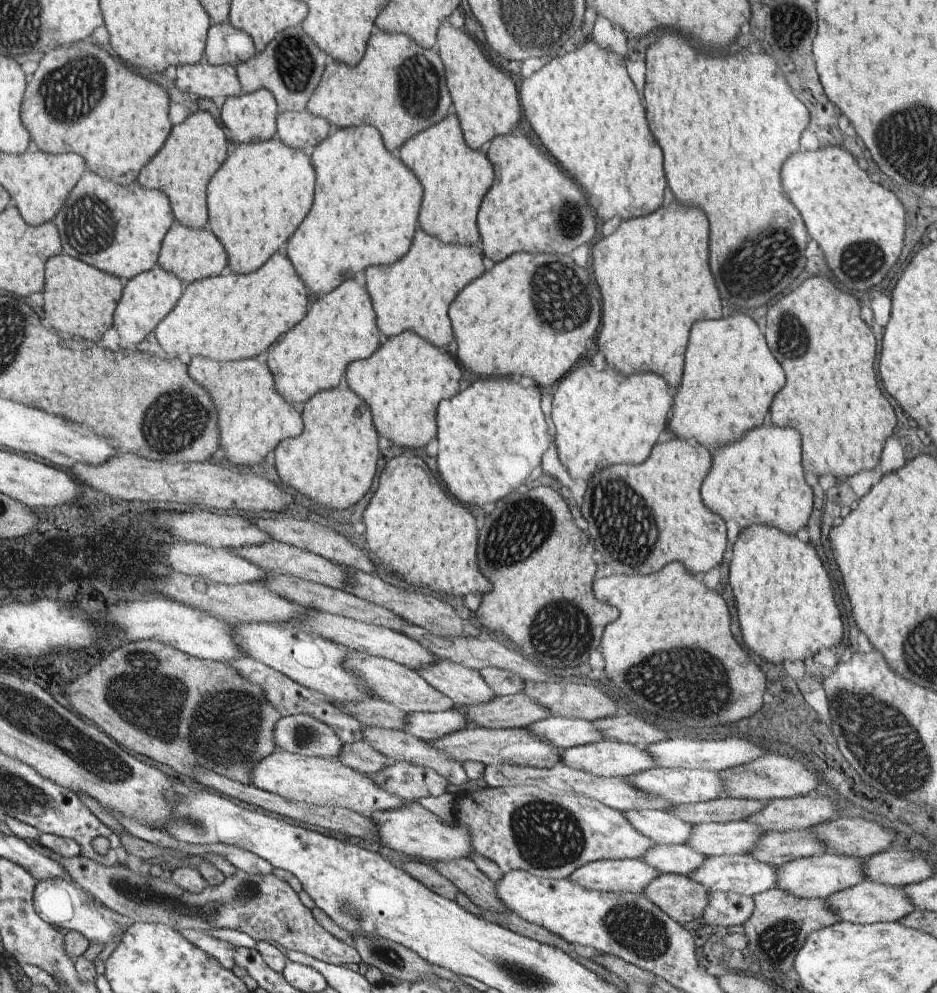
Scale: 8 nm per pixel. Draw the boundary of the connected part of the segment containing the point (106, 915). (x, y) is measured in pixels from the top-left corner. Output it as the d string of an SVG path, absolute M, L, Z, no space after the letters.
M48 876L44 880L38 880L34 890L34 905L36 912L48 925L52 925L64 932L77 931L82 934L89 942L94 944L106 944L111 940L114 934L126 932L118 928L118 917L113 910L102 904L94 894L90 894L82 889L80 885L76 886L74 882L68 882L64 878Z

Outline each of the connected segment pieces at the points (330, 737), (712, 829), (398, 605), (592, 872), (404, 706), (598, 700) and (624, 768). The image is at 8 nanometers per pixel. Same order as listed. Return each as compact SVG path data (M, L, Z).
M306 714L282 717L276 724L274 740L283 751L328 759L340 756L345 746L334 728Z
M747 821L694 825L684 845L706 856L750 854L766 832Z
M348 568L351 579L349 582L352 582L352 588L346 588L348 593L354 594L363 600L368 600L373 604L378 604L383 608L388 608L392 610L394 614L398 614L404 620L408 620L410 624L417 625L422 629L422 631L427 631L438 637L472 637L478 638L481 632L480 630L472 625L472 622L467 619L465 612L460 612L455 610L450 604L438 600L428 594L428 592L423 590L414 591L400 591L396 586L386 584L382 581L380 574L371 573L367 574L363 571L358 571L355 569Z
M603 859L578 868L568 879L597 892L642 894L660 875L642 859Z
M348 650L350 656L346 658L346 668L350 672L356 672L364 684L372 690L372 698L384 700L388 704L394 704L395 708L410 713L438 713L453 709L455 702L446 694L440 692L429 684L424 677L414 669L405 665L397 664L396 661L387 660L383 657L366 655L360 651Z
M569 680L558 683L526 681L524 684L522 693L550 708L553 717L596 721L620 712L617 704L593 684L573 684Z
M604 739L561 751L562 764L598 777L628 777L656 768L646 747L616 740Z

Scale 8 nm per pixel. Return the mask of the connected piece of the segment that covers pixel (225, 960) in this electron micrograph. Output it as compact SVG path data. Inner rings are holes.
M180 929L177 931L180 932L190 944L198 946L204 953L208 953L210 957L220 962L224 968L232 971L235 964L233 962L233 950L236 949L236 946L210 937L208 934L205 934L206 932L202 929Z

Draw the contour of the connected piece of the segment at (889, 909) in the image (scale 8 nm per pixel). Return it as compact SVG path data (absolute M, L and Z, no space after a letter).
M864 880L846 890L836 892L826 899L826 902L830 904L830 910L840 918L840 922L864 925L900 921L904 916L908 916L910 912L916 910L916 906L912 906L912 902L906 898L904 888L872 880Z

